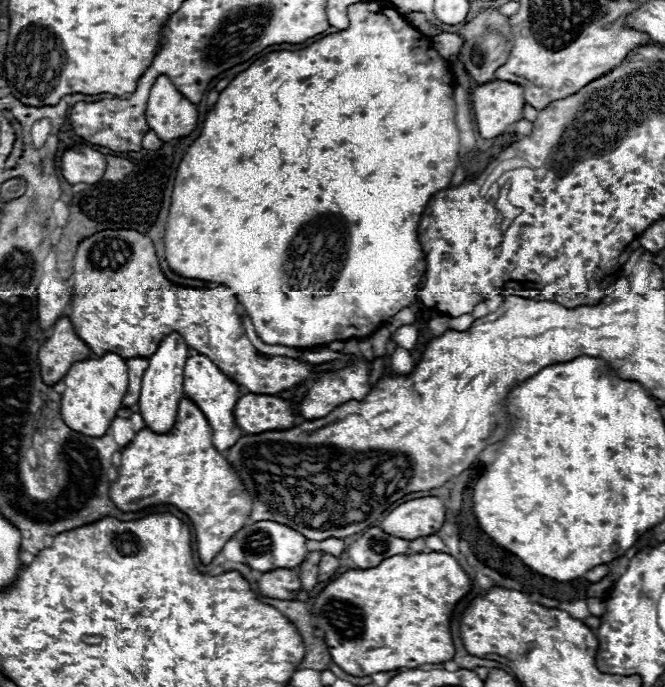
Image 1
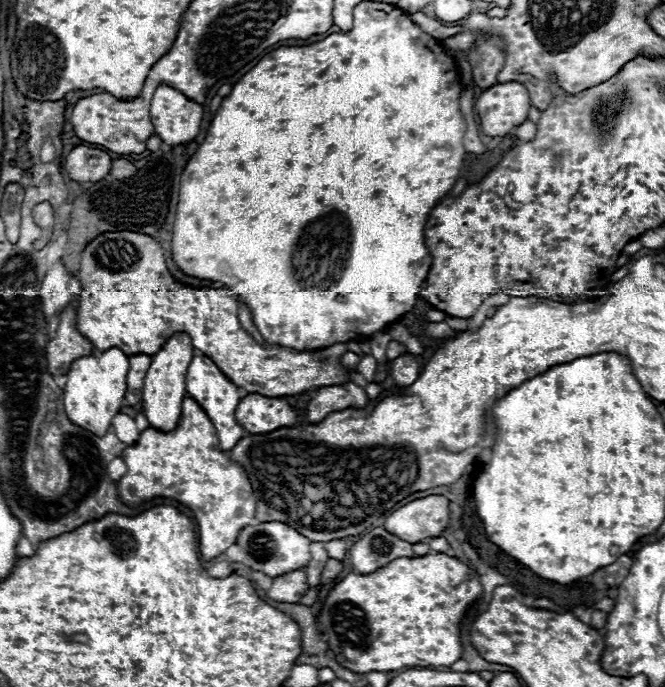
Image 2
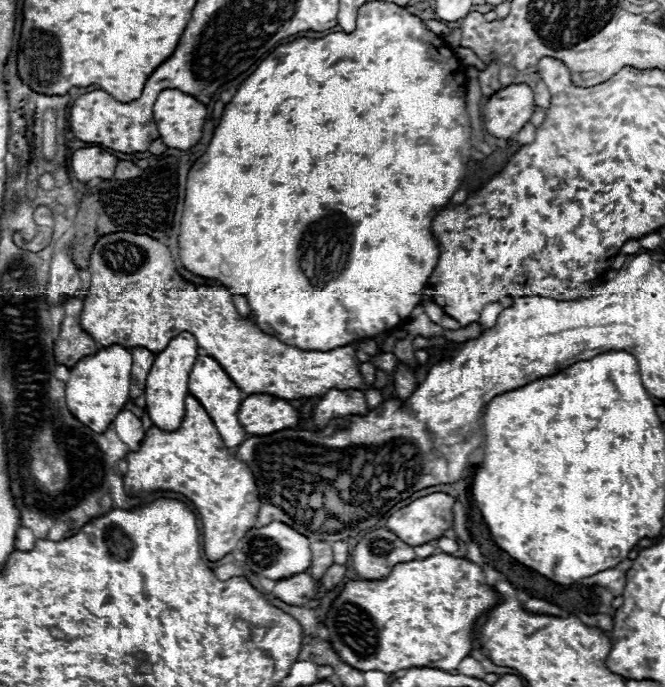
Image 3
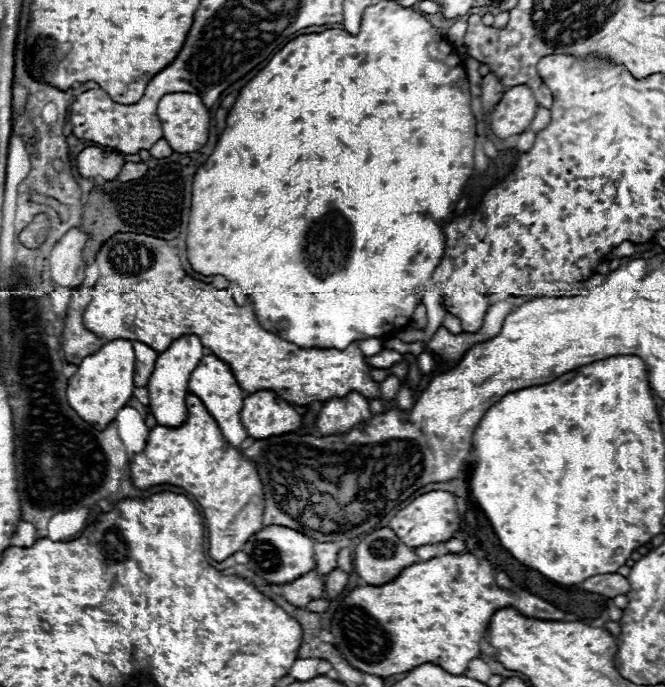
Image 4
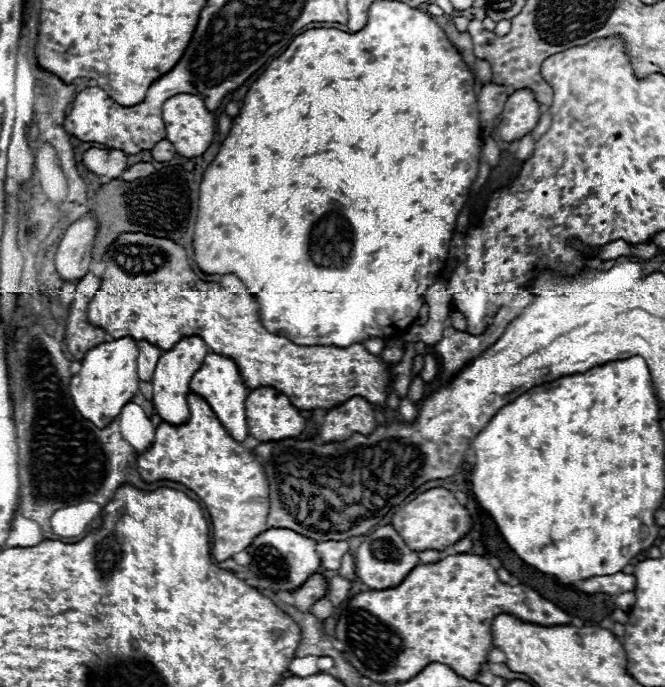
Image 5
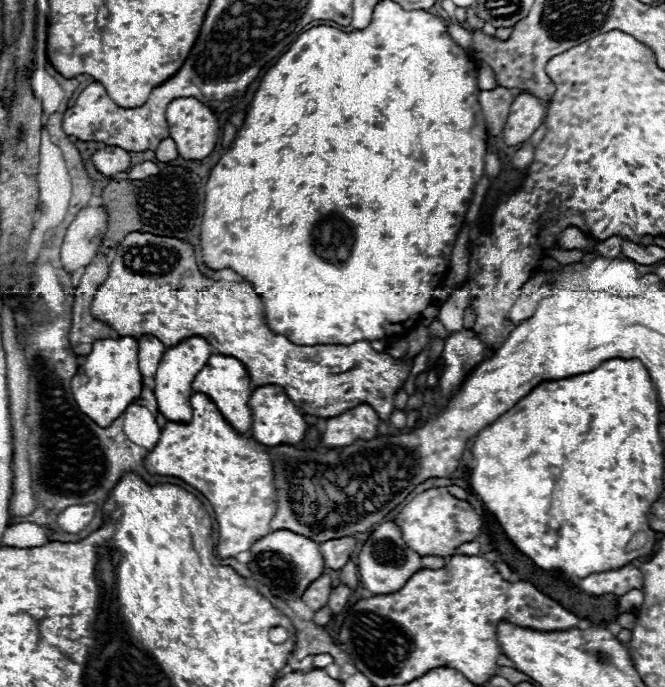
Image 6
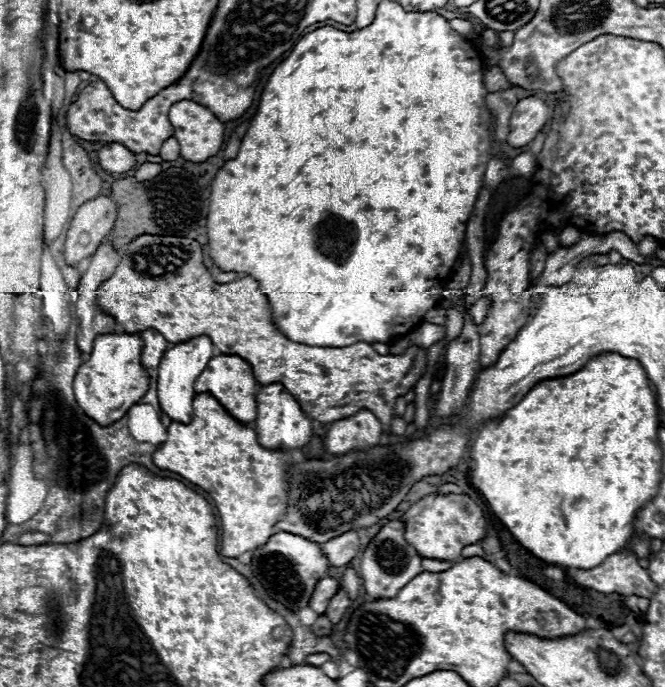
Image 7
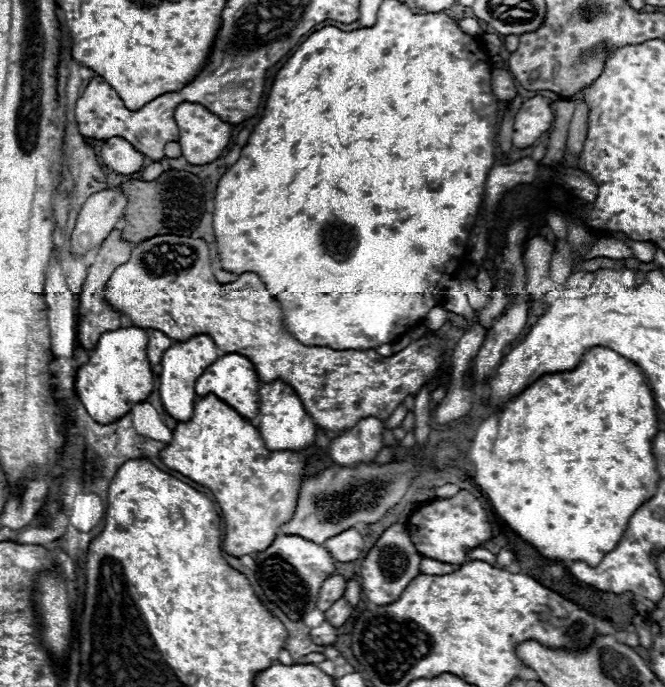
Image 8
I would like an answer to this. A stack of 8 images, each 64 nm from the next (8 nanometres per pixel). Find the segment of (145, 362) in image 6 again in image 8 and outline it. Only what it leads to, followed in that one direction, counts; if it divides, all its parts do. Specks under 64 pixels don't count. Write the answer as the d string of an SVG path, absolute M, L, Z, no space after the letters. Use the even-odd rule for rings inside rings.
M146 328L146 334L148 334L148 360L154 366L162 360L162 354L172 346L172 340L164 332L154 328Z

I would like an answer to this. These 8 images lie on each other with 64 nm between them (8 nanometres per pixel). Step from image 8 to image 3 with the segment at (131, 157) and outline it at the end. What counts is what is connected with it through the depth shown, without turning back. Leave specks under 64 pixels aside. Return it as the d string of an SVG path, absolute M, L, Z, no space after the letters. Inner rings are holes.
M98 146L80 148L72 154L72 160L70 160L70 168L72 168L74 178L78 178L82 182L88 182L92 178L110 180L116 172L116 164L118 164L118 158L104 152Z

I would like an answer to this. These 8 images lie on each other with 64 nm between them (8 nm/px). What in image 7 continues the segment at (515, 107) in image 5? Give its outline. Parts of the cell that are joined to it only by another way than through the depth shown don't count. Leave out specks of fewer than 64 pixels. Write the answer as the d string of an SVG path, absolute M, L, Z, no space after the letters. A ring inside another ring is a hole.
M536 96L522 98L510 118L510 134L508 144L514 148L526 146L536 138L536 134L546 126L546 122L552 118L550 106Z

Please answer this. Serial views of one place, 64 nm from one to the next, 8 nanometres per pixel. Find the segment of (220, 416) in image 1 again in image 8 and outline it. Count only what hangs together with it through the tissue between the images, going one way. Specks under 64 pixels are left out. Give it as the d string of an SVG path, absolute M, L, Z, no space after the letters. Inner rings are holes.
M222 354L214 364L206 368L206 372L198 378L196 382L196 394L206 396L206 394L216 394L220 400L230 404L238 414L242 414L248 420L254 420L258 416L258 388L262 380L256 374L254 364L242 356L242 354Z

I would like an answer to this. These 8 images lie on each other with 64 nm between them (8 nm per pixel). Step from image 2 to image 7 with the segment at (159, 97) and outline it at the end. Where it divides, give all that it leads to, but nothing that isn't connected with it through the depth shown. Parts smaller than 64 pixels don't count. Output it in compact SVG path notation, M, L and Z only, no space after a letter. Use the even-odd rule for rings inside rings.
M182 100L170 108L168 118L174 126L174 138L180 144L180 156L184 160L204 162L220 152L226 128L206 106Z

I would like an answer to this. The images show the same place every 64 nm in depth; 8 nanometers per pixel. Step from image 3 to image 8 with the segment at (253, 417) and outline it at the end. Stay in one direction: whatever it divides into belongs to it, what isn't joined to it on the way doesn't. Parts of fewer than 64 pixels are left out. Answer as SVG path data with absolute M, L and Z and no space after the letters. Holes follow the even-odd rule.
M282 380L262 384L258 390L260 412L258 412L258 430L264 438L264 444L270 450L304 450L310 448L316 440L316 424L306 412L296 390Z

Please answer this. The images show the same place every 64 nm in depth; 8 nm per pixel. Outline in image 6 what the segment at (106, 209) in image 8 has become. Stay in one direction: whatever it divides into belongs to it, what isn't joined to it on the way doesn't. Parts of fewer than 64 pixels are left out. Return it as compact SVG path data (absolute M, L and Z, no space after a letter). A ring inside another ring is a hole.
M104 206L82 208L66 230L60 260L68 272L88 266L100 250L100 242L108 228L108 212Z

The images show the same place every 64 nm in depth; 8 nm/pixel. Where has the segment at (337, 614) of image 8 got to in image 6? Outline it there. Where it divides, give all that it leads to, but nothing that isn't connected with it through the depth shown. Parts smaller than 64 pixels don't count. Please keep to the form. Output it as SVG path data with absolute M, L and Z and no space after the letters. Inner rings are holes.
M336 586L332 588L332 594L328 598L328 608L332 610L332 614L340 614L344 610L344 606L348 604L350 598L350 588L348 586Z

